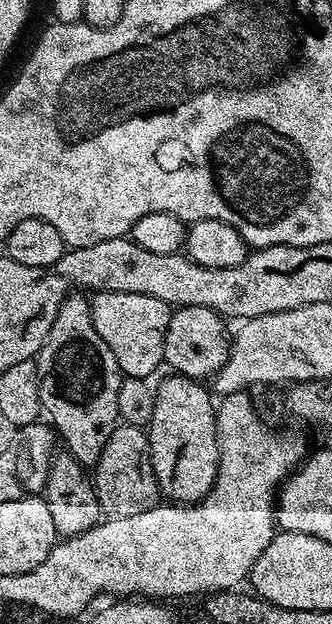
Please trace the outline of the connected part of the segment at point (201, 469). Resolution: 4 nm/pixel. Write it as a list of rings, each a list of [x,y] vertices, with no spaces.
[[[168,373],[160,384],[155,384],[152,418],[148,420],[146,430],[154,477],[165,500],[176,505],[187,505],[200,502],[210,493],[220,460],[216,408],[213,392],[203,382]]]

